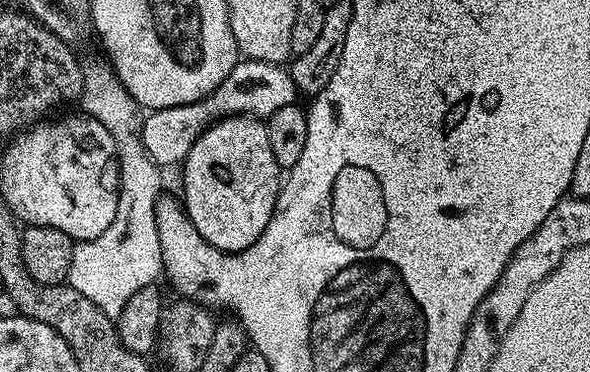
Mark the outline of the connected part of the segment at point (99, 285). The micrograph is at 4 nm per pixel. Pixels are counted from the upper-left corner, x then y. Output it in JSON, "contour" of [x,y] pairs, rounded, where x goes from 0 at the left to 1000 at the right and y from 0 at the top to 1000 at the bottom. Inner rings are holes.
{"contour":[[[142,207],[139,274],[147,293],[142,298],[168,325],[195,379],[202,422],[202,535],[198,581],[192,581],[192,602],[185,602],[171,634],[122,659],[112,766],[131,774],[131,785],[158,806],[171,839],[200,858],[220,801],[232,796],[239,774],[264,766],[276,737],[276,651],[266,624],[263,548],[278,519],[278,460],[256,427],[253,409],[246,409],[246,387],[239,376],[239,288],[224,269],[220,247],[200,210]]]}

